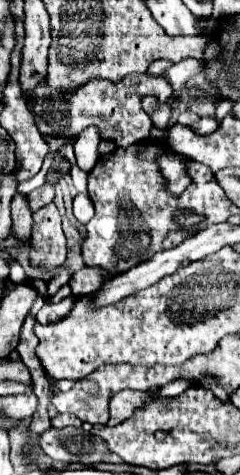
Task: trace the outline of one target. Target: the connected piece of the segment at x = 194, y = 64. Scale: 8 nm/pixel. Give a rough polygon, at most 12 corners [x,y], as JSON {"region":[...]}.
{"region":[[195,58],[173,64],[163,72],[173,92],[191,76],[203,72],[203,62]]}

